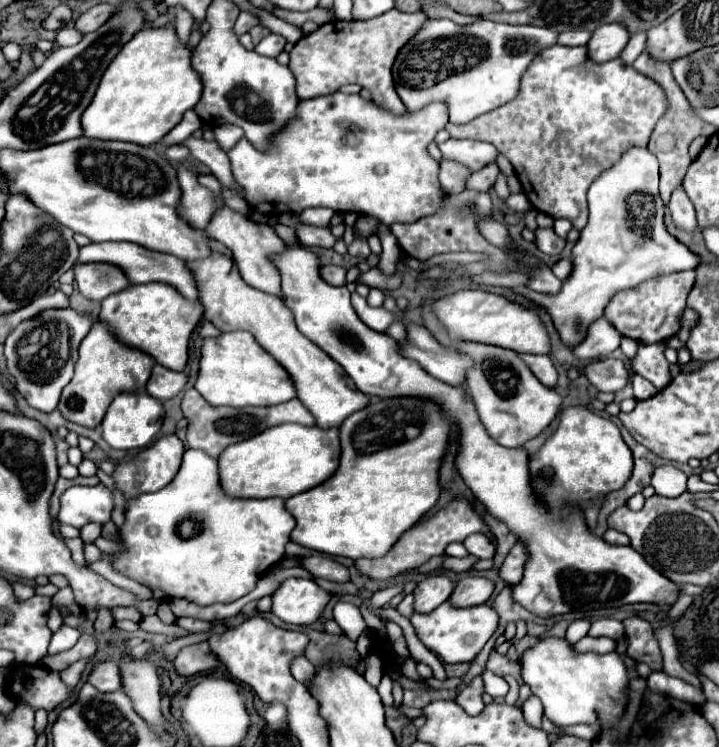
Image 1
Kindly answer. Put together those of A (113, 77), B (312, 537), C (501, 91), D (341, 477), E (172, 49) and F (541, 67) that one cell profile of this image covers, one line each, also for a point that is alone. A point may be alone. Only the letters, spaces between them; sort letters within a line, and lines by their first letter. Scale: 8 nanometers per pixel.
A E
B D
C
F

